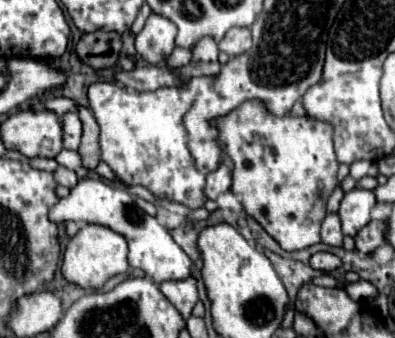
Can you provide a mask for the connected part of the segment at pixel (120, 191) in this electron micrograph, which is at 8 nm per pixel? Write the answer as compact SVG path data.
M82 178L74 188L70 188L70 194L66 198L60 198L50 208L48 216L56 224L72 220L84 224L100 224L112 228L114 232L120 232L128 240L128 264L132 268L144 270L146 276L156 284L164 280L184 280L190 276L190 258L154 216L148 216L142 208L136 206L134 196L124 188L112 186L104 180Z

